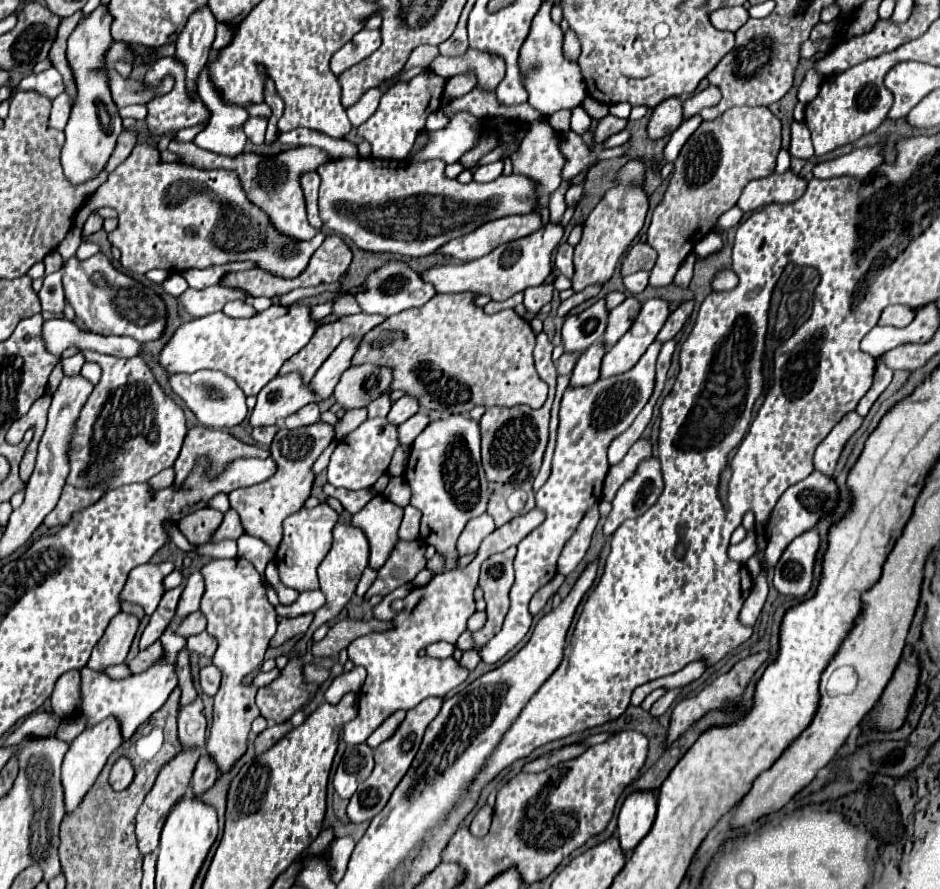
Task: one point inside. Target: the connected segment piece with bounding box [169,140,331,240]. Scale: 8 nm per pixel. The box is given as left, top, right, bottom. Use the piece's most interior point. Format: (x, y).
(278, 193)

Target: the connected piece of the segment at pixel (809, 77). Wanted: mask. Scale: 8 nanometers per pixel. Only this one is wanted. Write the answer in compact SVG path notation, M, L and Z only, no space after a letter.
M815 68L807 70L807 74L805 74L805 78L803 78L801 86L799 86L799 92L797 92L797 100L803 102L803 104L811 102L819 92L821 82L823 82L823 74L819 74Z

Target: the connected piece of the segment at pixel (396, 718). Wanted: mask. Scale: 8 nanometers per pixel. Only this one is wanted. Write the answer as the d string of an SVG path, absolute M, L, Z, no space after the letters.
M399 710L399 712L395 712L393 716L389 716L371 736L369 736L369 740L367 740L367 744L371 746L371 748L377 748L381 742L385 742L387 738L391 738L393 734L395 734L395 730L399 728L399 724L405 720L405 712L403 710Z

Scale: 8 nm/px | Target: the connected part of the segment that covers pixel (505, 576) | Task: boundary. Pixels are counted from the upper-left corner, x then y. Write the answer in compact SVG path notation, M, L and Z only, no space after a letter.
M511 546L505 552L491 555L481 564L479 586L485 592L487 602L487 622L481 630L473 632L473 640L477 646L489 642L503 626L503 620L509 612L509 590L513 586L513 562L517 552L516 546Z

